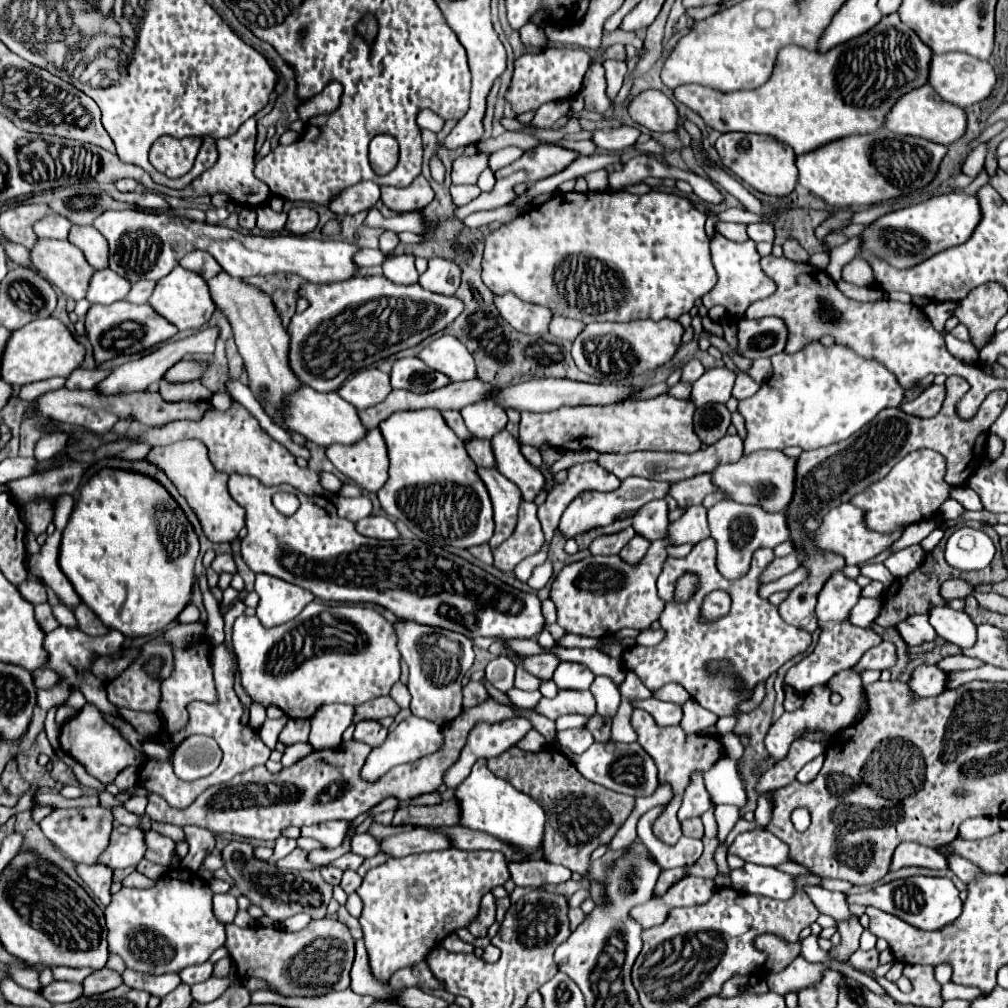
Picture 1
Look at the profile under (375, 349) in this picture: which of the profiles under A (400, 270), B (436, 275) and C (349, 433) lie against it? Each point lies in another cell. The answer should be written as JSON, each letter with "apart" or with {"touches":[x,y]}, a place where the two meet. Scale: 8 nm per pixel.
{"A":{"touches":[398,283]},"B":{"touches":[433,291]},"C":{"touches":[318,390]}}

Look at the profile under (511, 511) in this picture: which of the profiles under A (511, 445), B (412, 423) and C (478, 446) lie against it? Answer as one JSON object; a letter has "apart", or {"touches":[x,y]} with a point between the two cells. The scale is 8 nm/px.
{"A":{"touches":[510,481]},"B":{"touches":[490,501]},"C":{"touches":[486,466]}}

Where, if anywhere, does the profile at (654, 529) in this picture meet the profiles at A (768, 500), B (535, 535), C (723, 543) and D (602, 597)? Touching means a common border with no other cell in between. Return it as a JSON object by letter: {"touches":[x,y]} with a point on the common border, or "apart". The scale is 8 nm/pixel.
{"A":"apart","B":"apart","C":"apart","D":{"touches":[668,533]}}

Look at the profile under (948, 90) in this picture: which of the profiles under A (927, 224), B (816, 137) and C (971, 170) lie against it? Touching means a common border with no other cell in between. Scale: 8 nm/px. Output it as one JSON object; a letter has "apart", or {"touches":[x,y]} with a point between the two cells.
{"A":"apart","B":{"touches":[928,68]},"C":"apart"}

